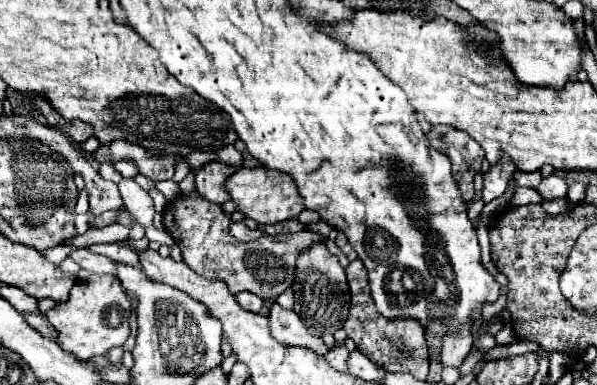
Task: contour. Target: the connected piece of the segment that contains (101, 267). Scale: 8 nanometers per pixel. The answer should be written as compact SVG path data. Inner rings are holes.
M76 249L68 257L72 261L76 261L84 271L114 275L114 261L110 261L108 257L102 257L102 255L94 255L88 249Z

